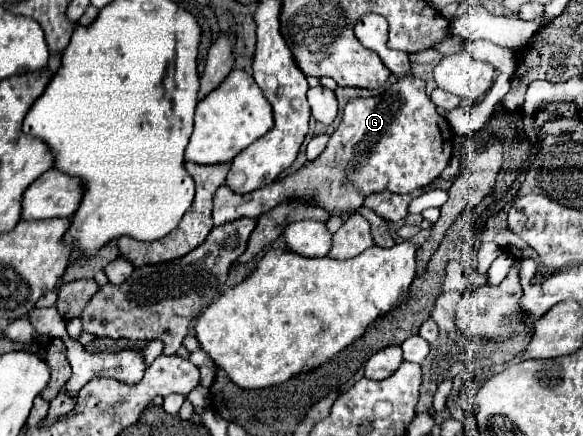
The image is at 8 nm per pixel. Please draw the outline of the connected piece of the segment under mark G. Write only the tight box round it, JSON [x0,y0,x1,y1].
[214,77,452,227]

